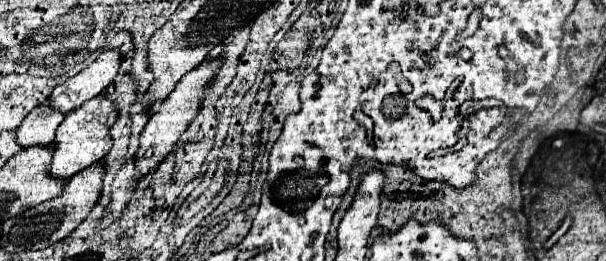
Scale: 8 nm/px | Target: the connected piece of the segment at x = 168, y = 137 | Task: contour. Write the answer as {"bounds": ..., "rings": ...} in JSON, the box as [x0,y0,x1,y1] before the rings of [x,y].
{"bounds":[134,56,220,178],"rings":[[[210,56],[210,60],[202,62],[198,68],[194,68],[192,72],[188,72],[178,84],[176,88],[168,94],[168,98],[162,102],[160,110],[154,112],[148,120],[148,124],[144,126],[142,134],[140,134],[140,146],[134,154],[134,168],[136,168],[136,178],[142,178],[146,174],[150,174],[152,170],[158,168],[158,164],[170,154],[170,150],[174,148],[174,144],[180,140],[182,132],[188,128],[188,124],[192,122],[192,118],[198,114],[200,108],[200,100],[204,98],[204,88],[210,84],[210,80],[216,76],[220,66],[220,56]]]}

